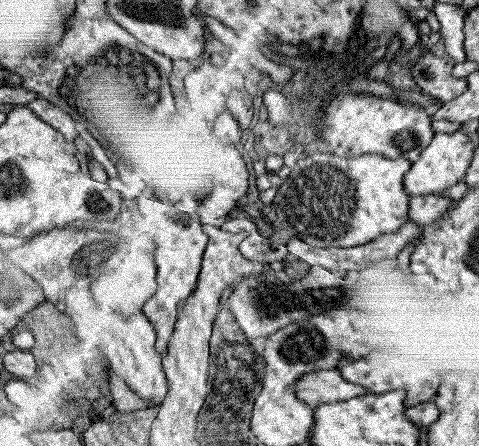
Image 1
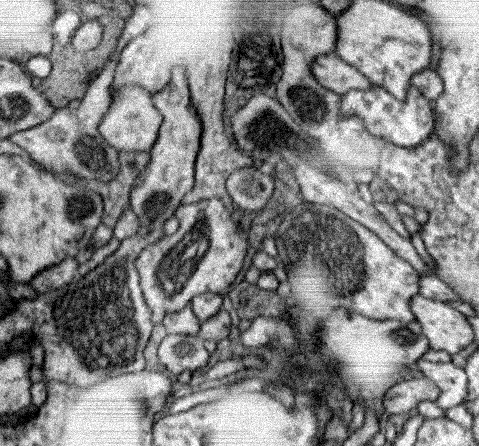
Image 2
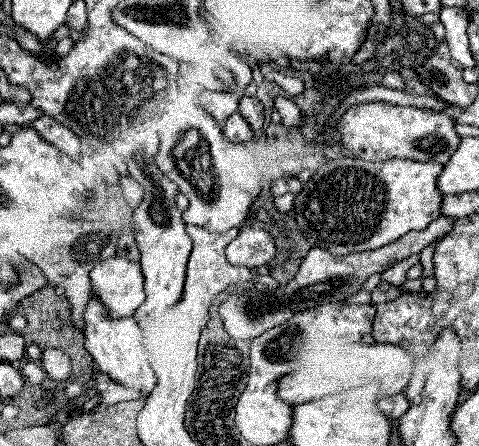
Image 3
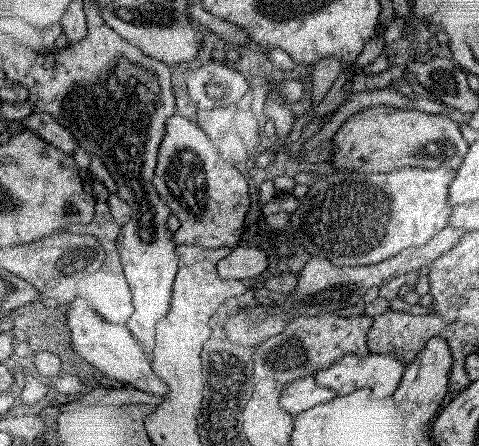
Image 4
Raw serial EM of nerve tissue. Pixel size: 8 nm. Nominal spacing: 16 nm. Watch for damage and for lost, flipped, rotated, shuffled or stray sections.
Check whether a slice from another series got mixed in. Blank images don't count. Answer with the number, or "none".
none

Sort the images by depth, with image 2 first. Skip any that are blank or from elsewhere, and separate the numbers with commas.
2, 1, 3, 4

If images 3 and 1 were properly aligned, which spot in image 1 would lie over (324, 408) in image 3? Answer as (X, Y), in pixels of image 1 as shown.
(351, 411)

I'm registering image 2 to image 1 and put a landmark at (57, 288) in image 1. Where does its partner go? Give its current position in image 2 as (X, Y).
(67, 120)

